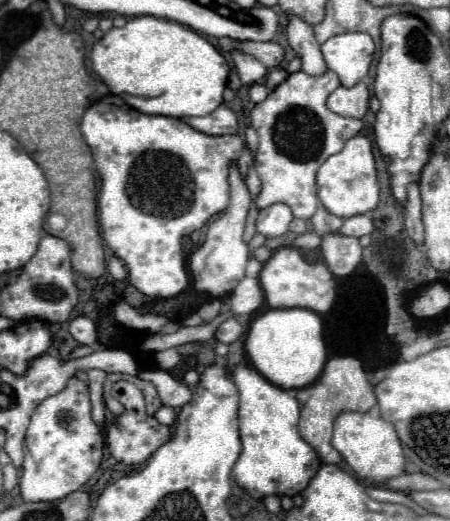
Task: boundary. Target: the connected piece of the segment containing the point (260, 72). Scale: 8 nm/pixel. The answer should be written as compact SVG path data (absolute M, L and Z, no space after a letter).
M233 51L231 53L233 57L233 65L237 69L237 75L241 79L241 83L245 85L253 85L253 83L259 83L265 79L267 75L267 67L261 65L257 59L253 59L251 55L243 55L239 51Z

